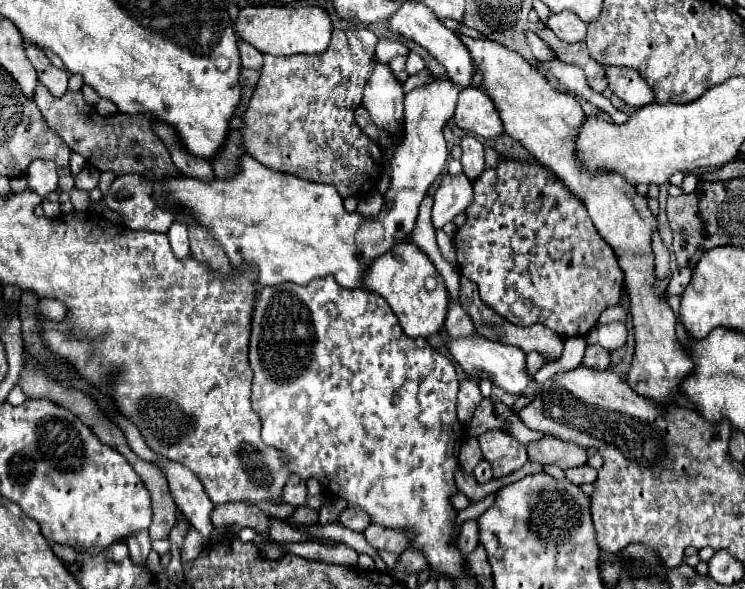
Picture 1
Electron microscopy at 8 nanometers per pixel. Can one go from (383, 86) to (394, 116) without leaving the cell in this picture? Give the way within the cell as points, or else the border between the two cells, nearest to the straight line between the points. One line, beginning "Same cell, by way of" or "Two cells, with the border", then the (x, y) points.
Same cell, by way of (392, 117)

